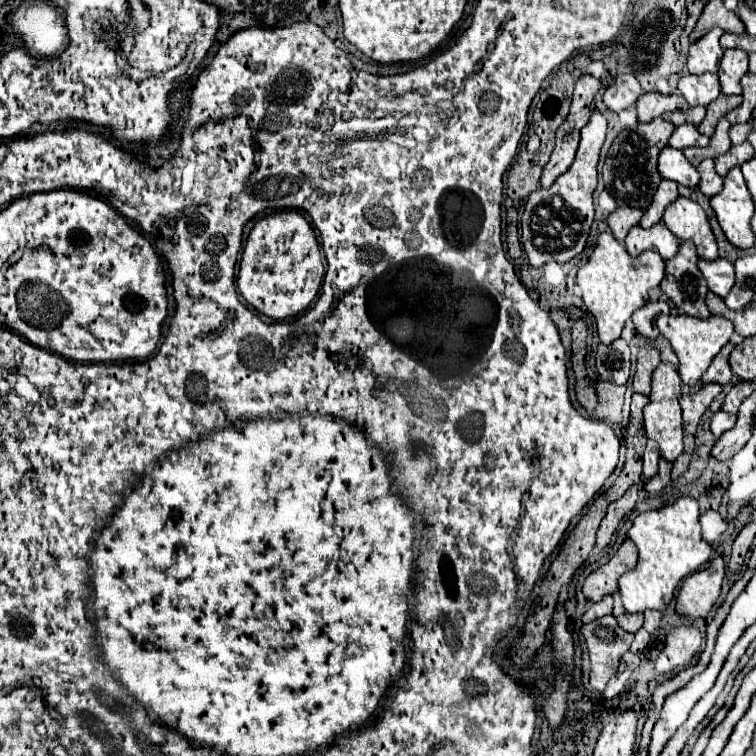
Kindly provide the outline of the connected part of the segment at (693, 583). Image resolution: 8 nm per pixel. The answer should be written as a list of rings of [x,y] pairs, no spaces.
[[[715,557],[705,569],[695,571],[695,575],[689,575],[677,593],[677,613],[687,615],[691,619],[705,617],[721,593],[723,577],[723,557]]]

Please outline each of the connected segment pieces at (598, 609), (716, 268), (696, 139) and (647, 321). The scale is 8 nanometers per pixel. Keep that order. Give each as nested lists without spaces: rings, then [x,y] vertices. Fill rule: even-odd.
[[[606,595],[603,601],[593,603],[592,610],[597,617],[611,614],[611,611],[613,611],[613,599],[611,599],[611,595]]]
[[[717,257],[715,261],[699,259],[697,267],[703,273],[703,277],[707,281],[707,287],[715,295],[725,297],[731,291],[733,283],[735,283],[735,273],[733,273],[733,263],[729,259],[723,259],[723,257]]]
[[[683,123],[683,125],[677,125],[671,139],[669,139],[669,145],[675,147],[675,149],[685,149],[685,147],[705,147],[709,143],[709,137],[701,135],[697,131],[697,125],[693,123]]]
[[[649,301],[649,303],[645,303],[643,309],[633,313],[633,325],[639,335],[643,335],[647,339],[655,339],[659,335],[655,319],[659,315],[667,315],[667,313],[669,313],[669,305],[665,301]]]

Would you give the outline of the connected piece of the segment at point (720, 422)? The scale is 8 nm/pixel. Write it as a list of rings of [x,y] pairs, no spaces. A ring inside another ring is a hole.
[[[717,411],[715,415],[713,415],[713,421],[711,421],[711,431],[713,431],[713,435],[715,437],[721,437],[727,429],[731,429],[733,425],[735,425],[735,421],[737,421],[737,415],[727,415],[725,411]]]

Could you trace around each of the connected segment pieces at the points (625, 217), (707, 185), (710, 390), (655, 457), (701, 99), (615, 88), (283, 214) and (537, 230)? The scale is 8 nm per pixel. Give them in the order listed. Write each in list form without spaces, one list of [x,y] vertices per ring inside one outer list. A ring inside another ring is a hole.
[[[619,207],[619,209],[615,209],[615,211],[607,217],[607,225],[609,225],[611,233],[615,235],[615,239],[617,239],[619,243],[623,243],[627,231],[629,231],[631,227],[639,225],[641,217],[643,217],[643,211],[639,211],[639,209],[635,209],[635,207]]]
[[[705,159],[705,161],[697,167],[697,171],[699,171],[699,175],[701,175],[701,181],[699,181],[701,193],[707,195],[707,197],[717,195],[717,191],[721,191],[721,187],[723,187],[723,179],[717,175],[715,165],[713,165],[713,159]]]
[[[707,383],[707,385],[701,385],[699,391],[693,395],[687,395],[687,393],[681,395],[679,405],[683,409],[683,431],[685,433],[695,433],[701,415],[711,405],[717,393],[721,393],[721,385]]]
[[[647,441],[647,449],[645,449],[645,455],[643,455],[643,475],[647,479],[651,479],[657,471],[657,461],[659,461],[659,447],[655,441]]]
[[[703,73],[703,75],[685,75],[677,83],[679,93],[685,97],[685,101],[695,107],[695,105],[709,105],[715,101],[721,93],[721,85],[715,73]]]
[[[633,73],[617,75],[611,85],[603,93],[603,103],[613,111],[623,111],[635,103],[635,99],[643,95],[643,89]]]
[[[277,211],[255,221],[243,247],[237,287],[259,313],[285,321],[311,305],[324,275],[322,252],[311,223],[299,211]]]
[[[595,109],[589,123],[581,129],[577,157],[571,167],[549,189],[537,189],[529,195],[521,221],[521,245],[531,267],[541,267],[549,261],[567,263],[585,249],[585,241],[593,223],[593,191],[597,187],[597,161],[605,133],[607,119]]]

